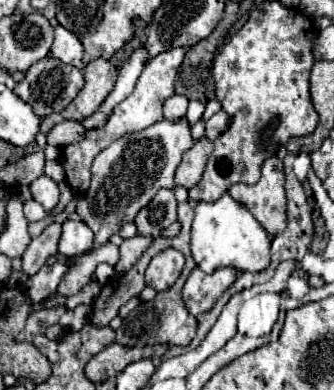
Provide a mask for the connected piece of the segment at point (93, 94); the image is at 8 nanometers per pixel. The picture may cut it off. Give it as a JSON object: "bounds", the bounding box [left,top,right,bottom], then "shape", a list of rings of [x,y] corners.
{"bounds":[40,58,118,132],"shape":[[[98,58],[90,62],[84,68],[84,88],[78,92],[78,96],[58,114],[50,114],[42,120],[40,130],[48,132],[54,124],[64,122],[64,120],[84,120],[86,116],[94,114],[100,104],[106,100],[106,96],[112,92],[114,82],[116,82],[118,70],[104,58]]]}

